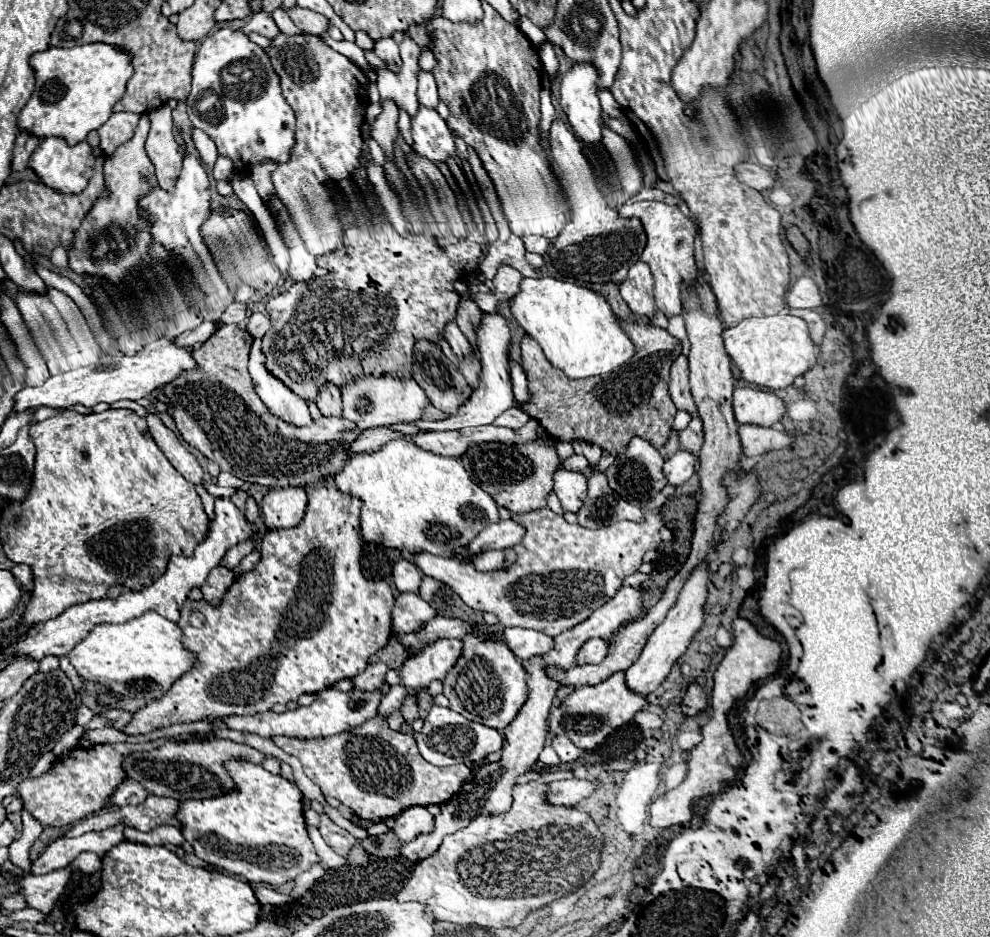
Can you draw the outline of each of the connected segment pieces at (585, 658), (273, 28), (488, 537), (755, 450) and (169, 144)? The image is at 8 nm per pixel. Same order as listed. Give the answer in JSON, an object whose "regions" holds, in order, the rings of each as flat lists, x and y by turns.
{"regions":[[[590,638,576,656,576,664,584,666,584,664,600,664,606,656,608,650,608,642,604,642,602,638]],[[252,14,246,22,246,26,242,28,244,34,250,34,250,32,258,32,266,38,274,38,274,34,278,34,278,26,274,24,274,20,268,16,268,14]],[[506,520,506,522,496,522,490,524,486,530,482,530,462,552,462,556,452,554,454,560,462,562,462,564,470,564,474,556,488,552,488,550,506,550,516,546,522,540,522,526,518,526,514,520]],[[740,426,738,436,742,442,742,452,746,456,760,456,770,450,780,450,794,440,792,434,762,426]],[[164,104,148,114,150,134,146,138,146,154,156,168,158,186,162,190,172,190,182,168,182,150,172,136,172,116,170,106]]]}

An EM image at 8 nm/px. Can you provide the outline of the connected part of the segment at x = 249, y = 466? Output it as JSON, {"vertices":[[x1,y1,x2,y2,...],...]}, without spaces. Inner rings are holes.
{"vertices":[[236,324,220,326,198,350,192,352,196,360,194,370,184,370,176,380,164,386,164,394,168,398,168,412,176,422,178,432,182,438,196,450,200,450,208,460,216,462,224,472,234,474,236,478,250,482,250,484,262,484,272,488,284,488,284,486,308,486,314,484,326,476,334,476,346,462,344,450,358,438,362,430,354,430,350,422,344,418,320,418,312,426,292,426,274,414,264,406,264,402,254,392,254,386,250,382,248,374,248,354,252,346,252,336,238,328]]}

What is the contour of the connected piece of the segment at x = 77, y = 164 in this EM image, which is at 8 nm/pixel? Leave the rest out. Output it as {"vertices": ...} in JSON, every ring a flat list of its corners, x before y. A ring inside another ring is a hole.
{"vertices":[[44,138,40,142,40,146,34,150,34,154,30,156,28,166,36,172,36,176,42,180,42,184,46,184,48,188,52,188,60,194,80,194,92,176,94,156,92,156,88,142,68,146,62,138]]}

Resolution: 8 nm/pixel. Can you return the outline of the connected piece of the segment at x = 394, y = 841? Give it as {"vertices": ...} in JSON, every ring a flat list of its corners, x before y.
{"vertices":[[386,832,382,836,368,836,364,840,358,840,358,844,378,858,394,858,400,854,400,842,392,832]]}

